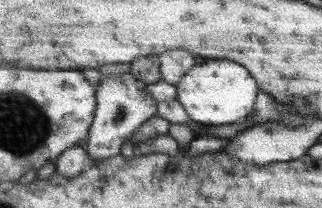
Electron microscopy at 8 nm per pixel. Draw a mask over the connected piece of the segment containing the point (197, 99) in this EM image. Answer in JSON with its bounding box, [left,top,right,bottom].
[177,61,260,125]

